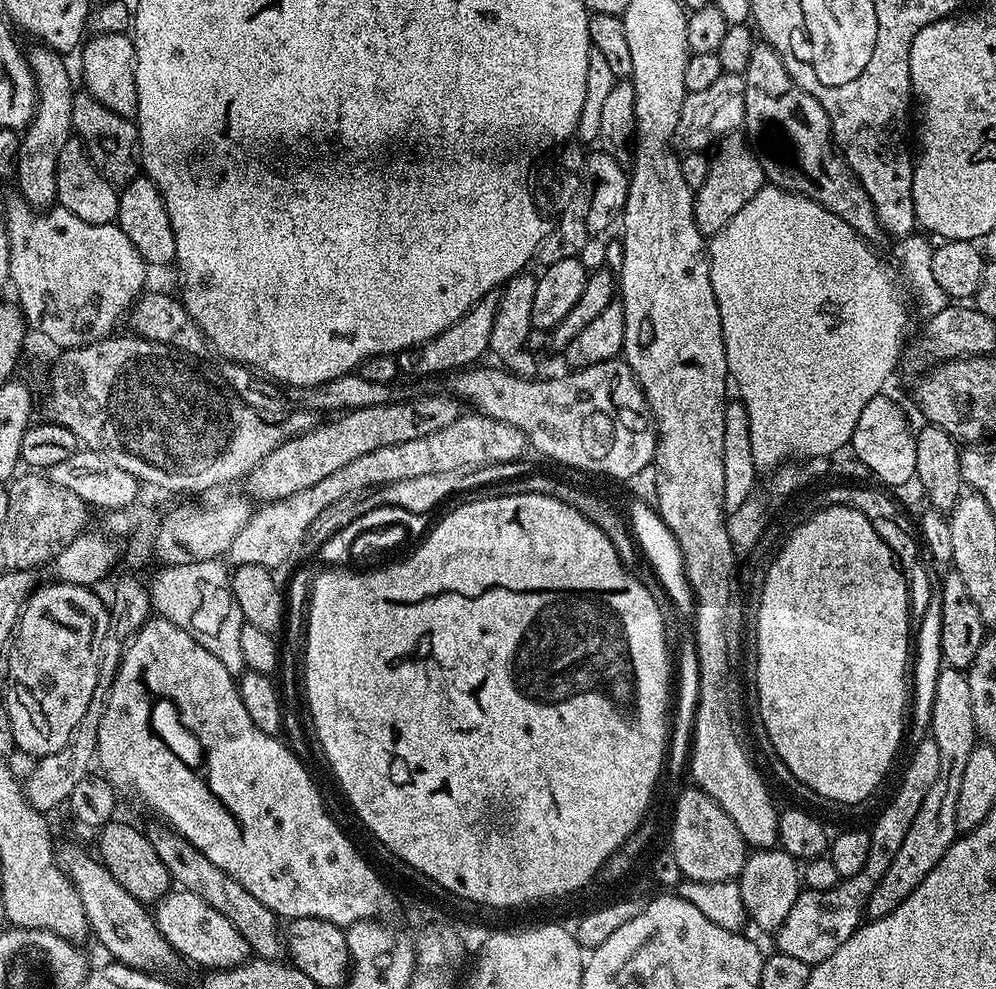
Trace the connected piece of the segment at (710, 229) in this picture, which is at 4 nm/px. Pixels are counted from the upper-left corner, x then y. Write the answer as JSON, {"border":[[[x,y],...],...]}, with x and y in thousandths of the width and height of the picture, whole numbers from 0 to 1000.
{"border":[[[736,135],[722,143],[718,151],[719,159],[716,157],[713,162],[714,170],[709,177],[709,184],[697,194],[697,224],[708,241],[714,241],[725,234],[729,224],[733,224],[733,220],[737,220],[737,216],[741,216],[741,212],[745,212],[745,208],[749,208],[749,204],[753,204],[753,200],[757,200],[757,196],[761,196],[761,192],[768,189],[769,175],[764,159],[759,159],[751,151],[752,143],[744,138]]]}

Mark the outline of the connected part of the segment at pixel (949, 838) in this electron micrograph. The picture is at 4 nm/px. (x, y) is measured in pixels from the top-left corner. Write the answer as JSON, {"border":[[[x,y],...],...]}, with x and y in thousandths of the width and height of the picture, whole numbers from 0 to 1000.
{"border":[[[948,673],[942,681],[938,695],[934,746],[942,754],[942,787],[938,787],[934,803],[926,807],[922,824],[918,826],[914,839],[910,839],[906,859],[898,863],[898,872],[891,874],[890,885],[886,887],[886,892],[882,892],[882,896],[878,896],[878,904],[873,904],[869,919],[871,930],[893,926],[898,919],[906,916],[909,908],[924,895],[926,888],[930,888],[930,884],[942,876],[952,856],[961,847],[958,818],[962,811],[962,798],[970,769],[974,766],[974,758],[982,751],[978,718],[974,718],[974,690],[965,676]]]}

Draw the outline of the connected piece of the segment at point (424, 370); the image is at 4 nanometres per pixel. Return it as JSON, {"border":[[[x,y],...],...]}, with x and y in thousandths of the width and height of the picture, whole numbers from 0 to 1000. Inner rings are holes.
{"border":[[[488,298],[475,307],[472,314],[460,326],[448,330],[444,338],[432,342],[427,348],[420,348],[417,352],[409,353],[398,360],[398,368],[402,371],[403,377],[410,380],[438,380],[441,376],[457,378],[471,370],[477,369],[485,360],[491,359],[490,347],[492,337],[490,336],[490,324],[496,324],[498,316],[498,303],[493,298]],[[478,336],[478,340],[474,340]]]}

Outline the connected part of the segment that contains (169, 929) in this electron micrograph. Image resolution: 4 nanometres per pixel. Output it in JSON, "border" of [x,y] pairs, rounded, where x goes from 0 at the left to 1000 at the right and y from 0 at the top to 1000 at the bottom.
{"border":[[[171,900],[155,915],[157,939],[165,945],[167,952],[177,963],[178,968],[194,971],[202,975],[202,980],[234,979],[250,970],[251,960],[247,948],[225,927],[205,912],[199,905],[184,900]]]}

